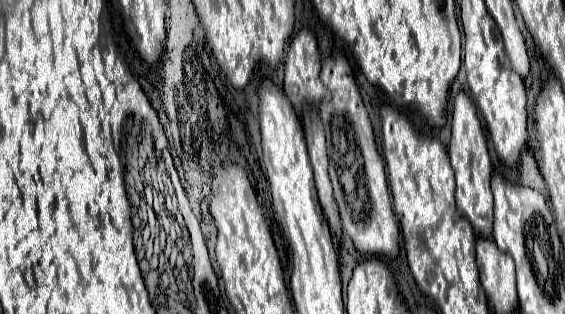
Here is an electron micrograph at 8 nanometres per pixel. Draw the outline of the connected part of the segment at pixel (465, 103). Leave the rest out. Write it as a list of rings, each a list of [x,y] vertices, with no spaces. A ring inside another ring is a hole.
[[[460,91],[454,101],[454,119],[452,119],[452,141],[448,145],[448,155],[452,161],[452,169],[456,173],[456,205],[458,211],[470,219],[474,231],[480,237],[492,235],[492,161],[488,155],[488,141],[484,135],[484,127],[478,119],[476,105],[472,99]]]

